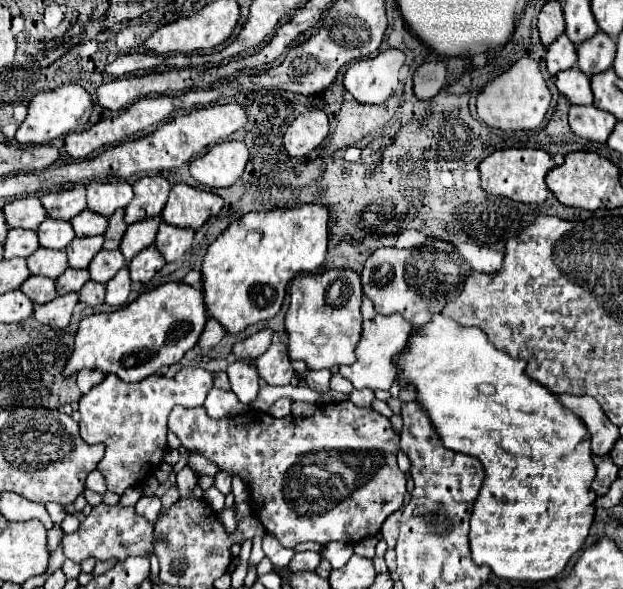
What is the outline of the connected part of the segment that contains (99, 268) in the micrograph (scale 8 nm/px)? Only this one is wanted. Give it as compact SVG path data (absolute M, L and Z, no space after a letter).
M102 249L92 259L92 263L88 265L88 271L90 271L90 279L92 281L108 283L122 267L126 267L126 259L124 259L124 255L122 255L120 249L116 249L116 251Z

